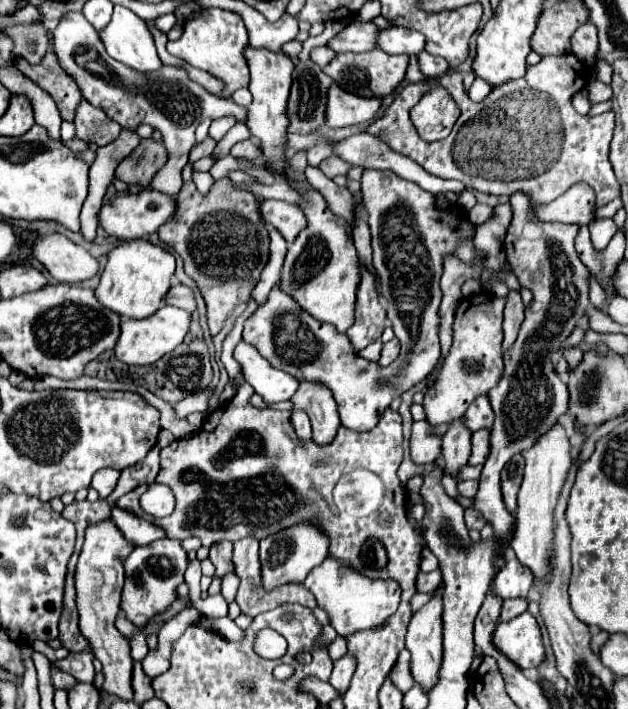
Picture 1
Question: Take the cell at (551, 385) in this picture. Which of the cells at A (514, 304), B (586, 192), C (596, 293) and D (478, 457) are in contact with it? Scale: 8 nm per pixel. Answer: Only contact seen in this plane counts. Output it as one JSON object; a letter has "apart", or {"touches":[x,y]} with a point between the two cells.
{"A":{"touches":[517,332]},"B":{"touches":[552,221]},"C":{"touches":[588,291]},"D":{"touches":[489,447]}}

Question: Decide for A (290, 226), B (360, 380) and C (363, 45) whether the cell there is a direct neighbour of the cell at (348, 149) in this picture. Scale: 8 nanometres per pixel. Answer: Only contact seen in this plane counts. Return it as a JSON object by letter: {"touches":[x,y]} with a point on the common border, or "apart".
{"A":"apart","B":{"touches":[403,178]},"C":"apart"}

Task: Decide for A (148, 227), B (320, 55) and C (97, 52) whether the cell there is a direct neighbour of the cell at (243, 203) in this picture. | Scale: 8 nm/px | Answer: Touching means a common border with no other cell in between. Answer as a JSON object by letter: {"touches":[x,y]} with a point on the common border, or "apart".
{"A":{"touches":[171,216]},"B":"apart","C":{"touches":[179,190]}}

